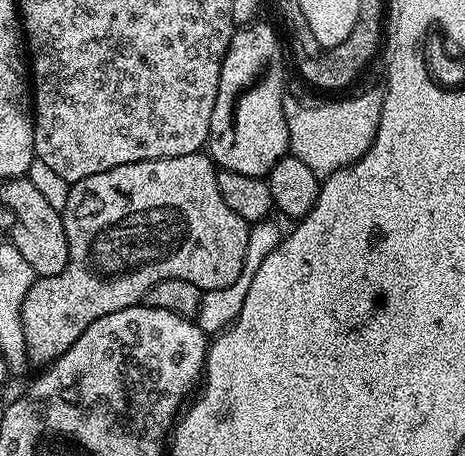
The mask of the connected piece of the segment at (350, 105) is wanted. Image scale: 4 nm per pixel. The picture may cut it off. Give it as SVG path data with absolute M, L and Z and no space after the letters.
M379 88L348 97L345 101L328 101L325 105L303 105L292 91L285 92L282 111L288 128L290 153L306 163L320 179L353 165L374 143L383 102L384 94Z

